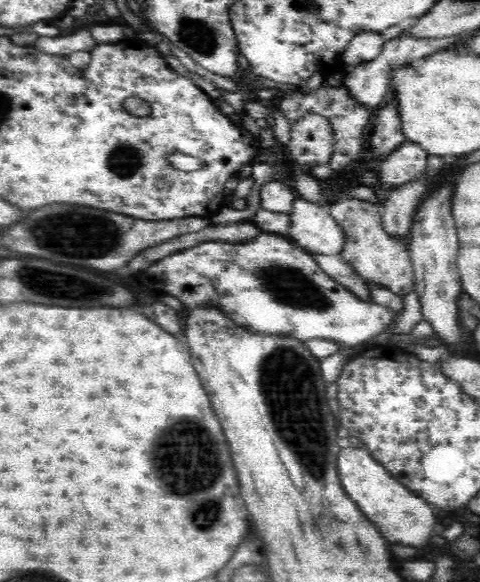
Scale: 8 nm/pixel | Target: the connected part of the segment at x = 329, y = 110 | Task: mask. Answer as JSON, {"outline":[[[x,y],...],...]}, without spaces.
{"outline":[[[340,80],[340,87],[326,85],[325,81],[312,93],[302,93],[300,90],[280,94],[280,111],[293,125],[302,115],[321,114],[331,122],[332,130],[335,130],[335,147],[328,165],[333,170],[345,168],[349,162],[353,162],[361,154],[361,142],[363,142],[363,128],[369,122],[369,111],[367,106],[355,102],[346,89],[345,81]]]}

